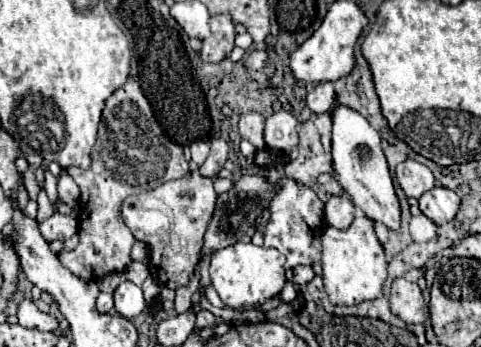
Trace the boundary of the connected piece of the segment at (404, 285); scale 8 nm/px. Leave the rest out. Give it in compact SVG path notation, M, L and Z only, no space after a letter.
M396 278L390 292L392 314L396 314L406 324L422 324L426 320L426 304L420 286L406 278Z

